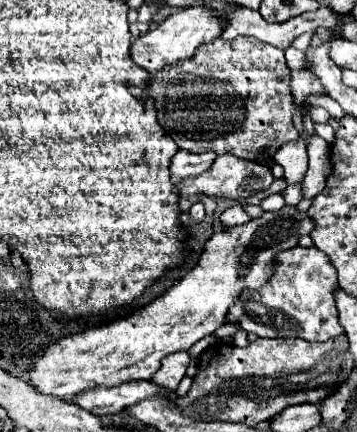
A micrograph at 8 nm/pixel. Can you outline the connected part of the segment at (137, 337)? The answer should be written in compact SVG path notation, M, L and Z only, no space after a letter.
M284 206L282 210L266 212L262 218L250 220L248 224L232 226L230 230L212 234L212 238L204 244L204 252L200 260L196 262L196 266L190 272L186 272L186 276L182 276L164 296L156 298L154 302L136 310L130 316L120 316L108 324L94 326L82 334L66 336L54 342L50 348L46 348L46 352L40 358L32 362L32 368L28 370L28 380L38 392L50 394L62 400L72 400L82 390L90 390L96 386L112 388L112 386L120 386L128 382L150 380L150 376L160 368L160 362L164 356L180 352L180 350L188 350L198 340L202 340L204 336L212 334L216 328L226 324L226 310L234 302L238 302L238 294L244 288L256 290L258 286L262 286L262 282L266 282L266 278L270 278L270 270L274 270L274 266L270 266L270 258L274 258L274 254L282 250L290 250L298 246L298 238L304 234L310 234L312 228L314 226L308 214L298 212L294 206Z

